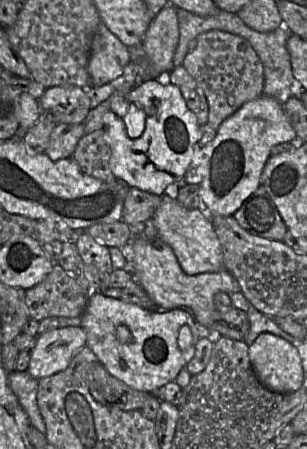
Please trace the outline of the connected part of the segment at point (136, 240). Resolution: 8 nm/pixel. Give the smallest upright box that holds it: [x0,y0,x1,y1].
[132,236,240,330]

